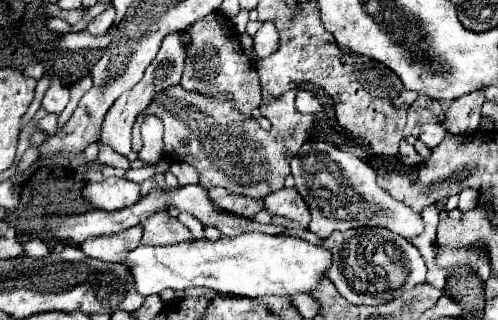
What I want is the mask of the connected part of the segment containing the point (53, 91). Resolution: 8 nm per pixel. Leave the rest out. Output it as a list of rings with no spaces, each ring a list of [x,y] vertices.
[[[52,76],[50,78],[50,86],[48,86],[48,94],[44,94],[42,106],[48,112],[60,114],[66,108],[66,104],[68,104],[68,96],[70,96],[70,88],[58,76]]]

